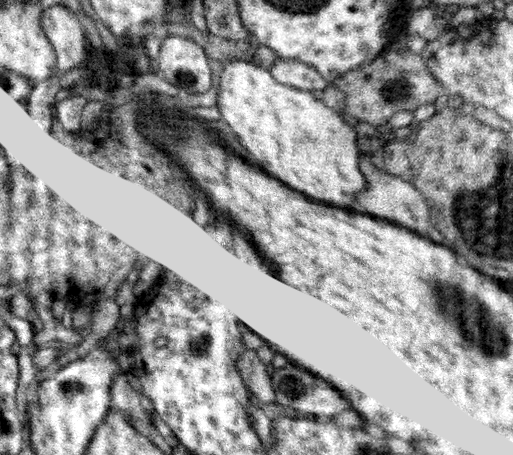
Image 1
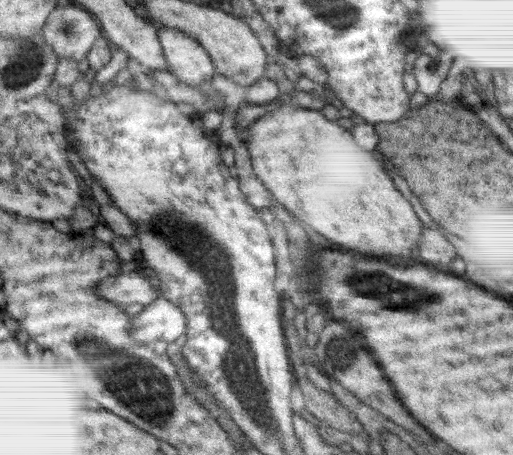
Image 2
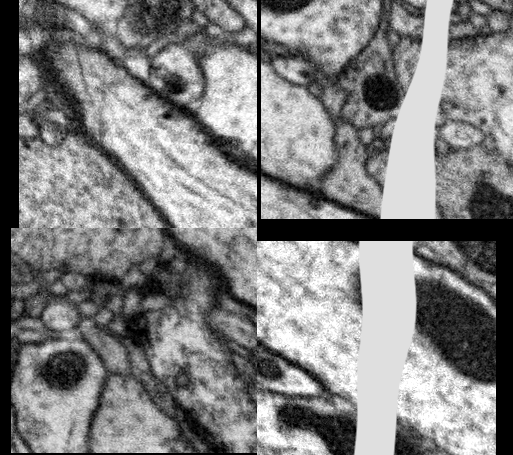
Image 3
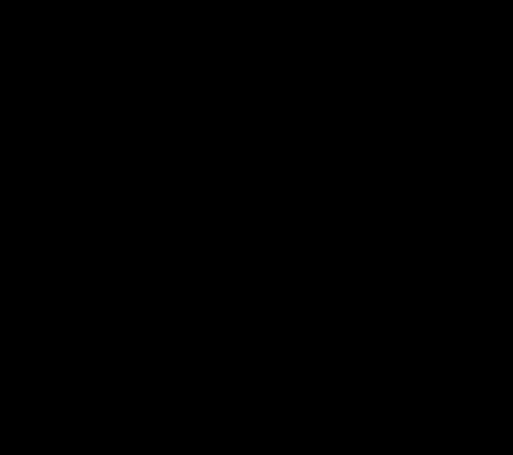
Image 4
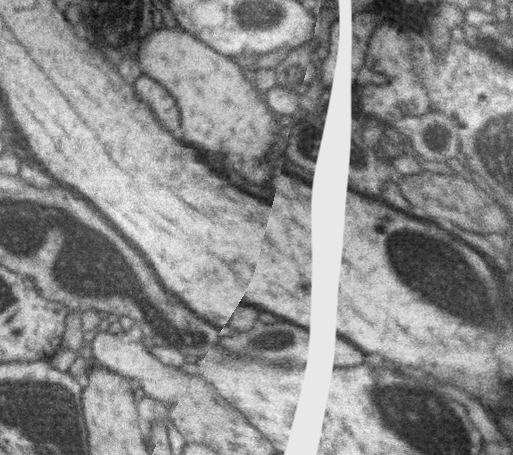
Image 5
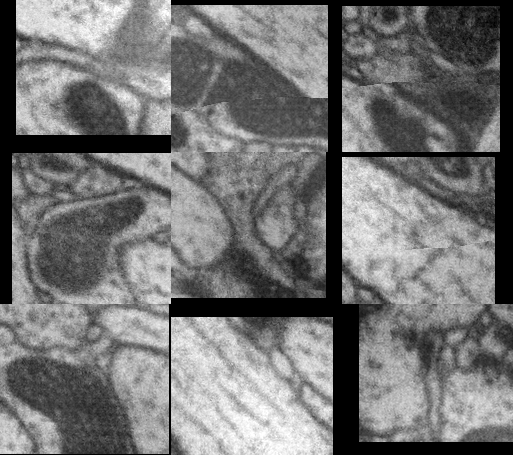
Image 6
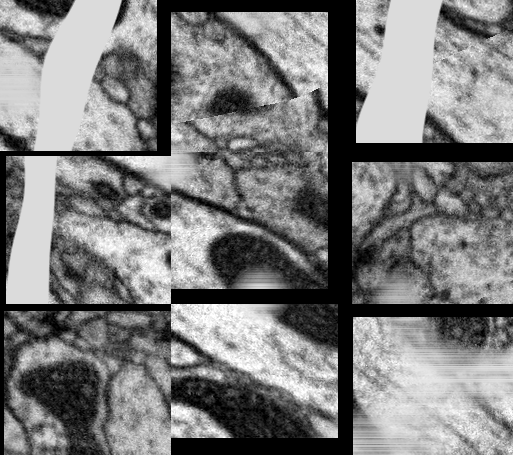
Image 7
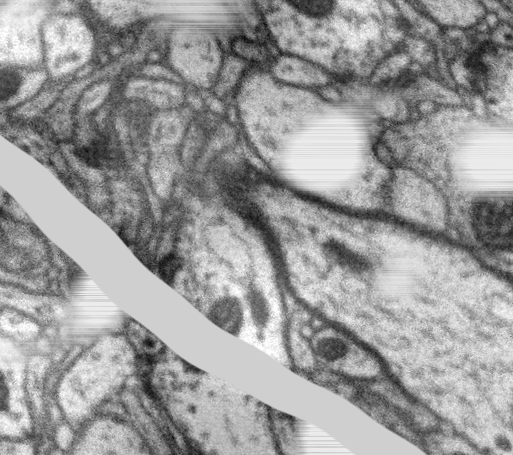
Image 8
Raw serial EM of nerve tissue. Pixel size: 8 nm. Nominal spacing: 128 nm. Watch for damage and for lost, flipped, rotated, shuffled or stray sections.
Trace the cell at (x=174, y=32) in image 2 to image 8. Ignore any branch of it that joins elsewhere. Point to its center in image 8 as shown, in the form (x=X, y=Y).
(x=196, y=55)

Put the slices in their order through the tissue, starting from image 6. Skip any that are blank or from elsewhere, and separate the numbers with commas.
6, 5, 7, 3, 1, 8, 2

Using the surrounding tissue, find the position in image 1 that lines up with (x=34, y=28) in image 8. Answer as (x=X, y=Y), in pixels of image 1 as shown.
(x=41, y=18)

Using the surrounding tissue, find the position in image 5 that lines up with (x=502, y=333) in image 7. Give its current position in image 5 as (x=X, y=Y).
(x=167, y=33)

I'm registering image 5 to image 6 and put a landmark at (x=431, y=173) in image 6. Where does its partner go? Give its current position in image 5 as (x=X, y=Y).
(x=266, y=180)

